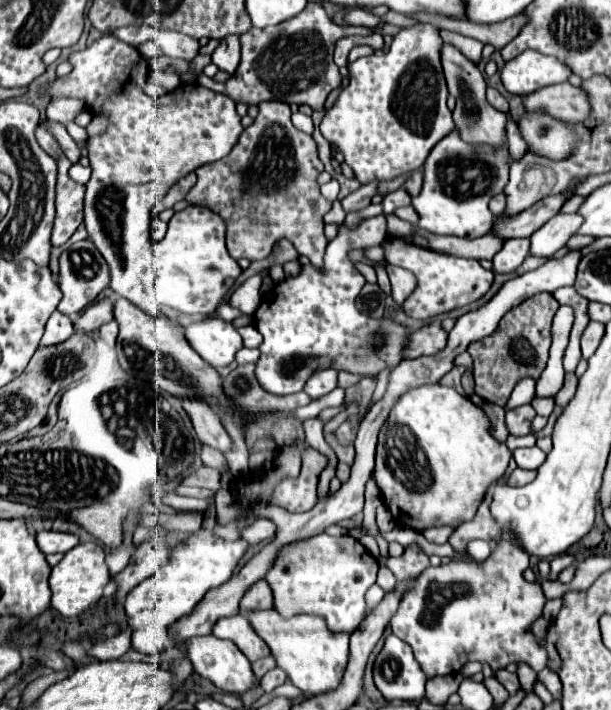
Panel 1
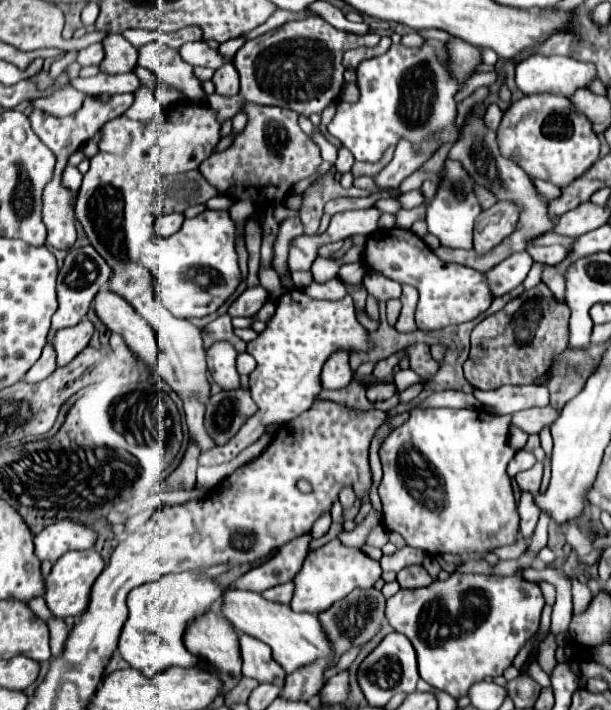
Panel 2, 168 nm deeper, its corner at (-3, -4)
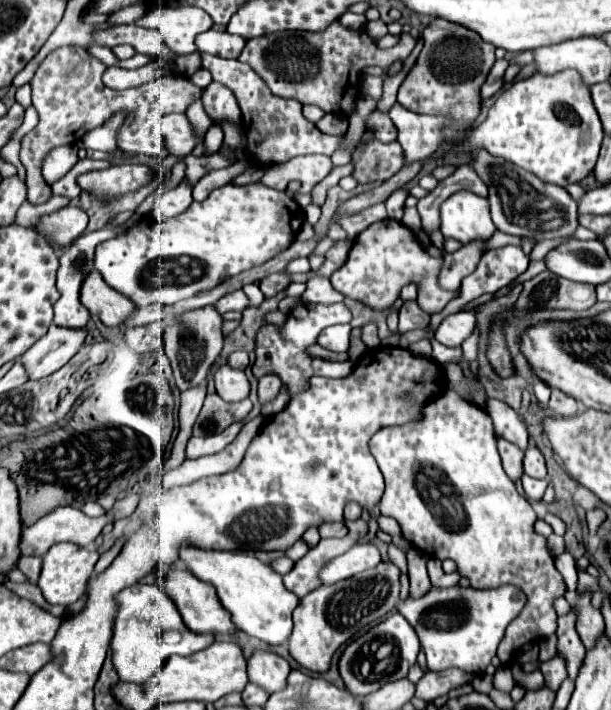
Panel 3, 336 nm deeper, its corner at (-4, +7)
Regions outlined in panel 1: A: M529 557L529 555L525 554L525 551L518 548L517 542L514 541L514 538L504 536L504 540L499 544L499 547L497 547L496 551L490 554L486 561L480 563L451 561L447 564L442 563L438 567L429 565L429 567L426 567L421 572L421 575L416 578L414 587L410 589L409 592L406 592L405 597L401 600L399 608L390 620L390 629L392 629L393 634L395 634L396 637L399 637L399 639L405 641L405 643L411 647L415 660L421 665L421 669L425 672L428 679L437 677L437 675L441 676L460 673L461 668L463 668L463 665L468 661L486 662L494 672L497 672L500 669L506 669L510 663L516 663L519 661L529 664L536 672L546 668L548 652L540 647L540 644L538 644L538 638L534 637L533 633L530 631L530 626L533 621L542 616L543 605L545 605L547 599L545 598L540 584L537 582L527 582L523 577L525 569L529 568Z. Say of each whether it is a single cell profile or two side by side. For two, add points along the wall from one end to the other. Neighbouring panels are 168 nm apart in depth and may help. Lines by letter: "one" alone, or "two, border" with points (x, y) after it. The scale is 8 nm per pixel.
A: one

